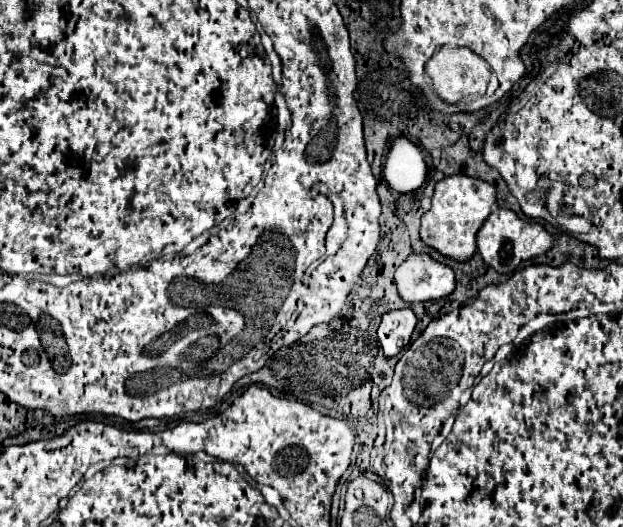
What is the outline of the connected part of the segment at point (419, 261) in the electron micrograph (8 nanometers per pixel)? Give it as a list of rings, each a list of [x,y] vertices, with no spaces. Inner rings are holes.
[[[411,254],[395,272],[395,284],[405,304],[429,302],[455,290],[453,270],[427,254]]]

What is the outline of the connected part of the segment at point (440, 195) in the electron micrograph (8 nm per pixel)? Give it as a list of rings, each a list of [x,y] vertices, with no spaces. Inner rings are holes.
[[[447,176],[435,186],[433,206],[421,218],[421,240],[439,254],[465,262],[477,252],[477,232],[495,206],[495,188],[483,180],[469,176]]]

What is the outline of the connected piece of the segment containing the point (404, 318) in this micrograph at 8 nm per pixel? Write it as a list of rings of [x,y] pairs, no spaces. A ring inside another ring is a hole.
[[[411,308],[405,310],[393,310],[383,314],[383,320],[377,328],[377,336],[379,336],[379,344],[381,350],[387,358],[397,356],[411,340],[411,334],[415,330],[415,314]]]

